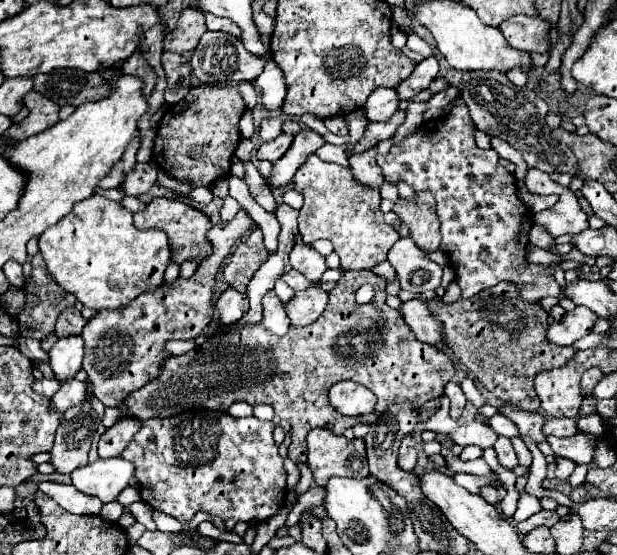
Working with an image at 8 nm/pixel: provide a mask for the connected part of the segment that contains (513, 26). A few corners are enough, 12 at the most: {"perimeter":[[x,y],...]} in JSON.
{"perimeter":[[513,16],[499,26],[507,44],[549,52],[551,24]]}

